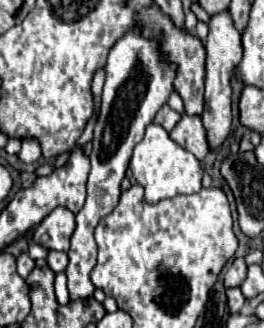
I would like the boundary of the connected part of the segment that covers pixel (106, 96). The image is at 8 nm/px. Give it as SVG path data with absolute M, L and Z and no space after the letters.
M133 27L111 49L107 65L105 65L105 73L107 77L105 77L101 113L93 129L93 149L89 153L91 171L87 181L87 201L83 209L77 213L77 229L71 237L71 249L67 253L69 265L65 269L65 275L67 275L71 301L91 297L95 291L95 285L89 279L89 273L95 267L95 255L97 255L93 231L99 225L99 221L105 215L109 215L119 203L121 181L129 165L131 151L135 143L143 139L143 131L153 121L155 113L167 103L173 91L175 65L165 63L161 59L159 51L155 51L155 41L145 39L141 35L141 27Z

